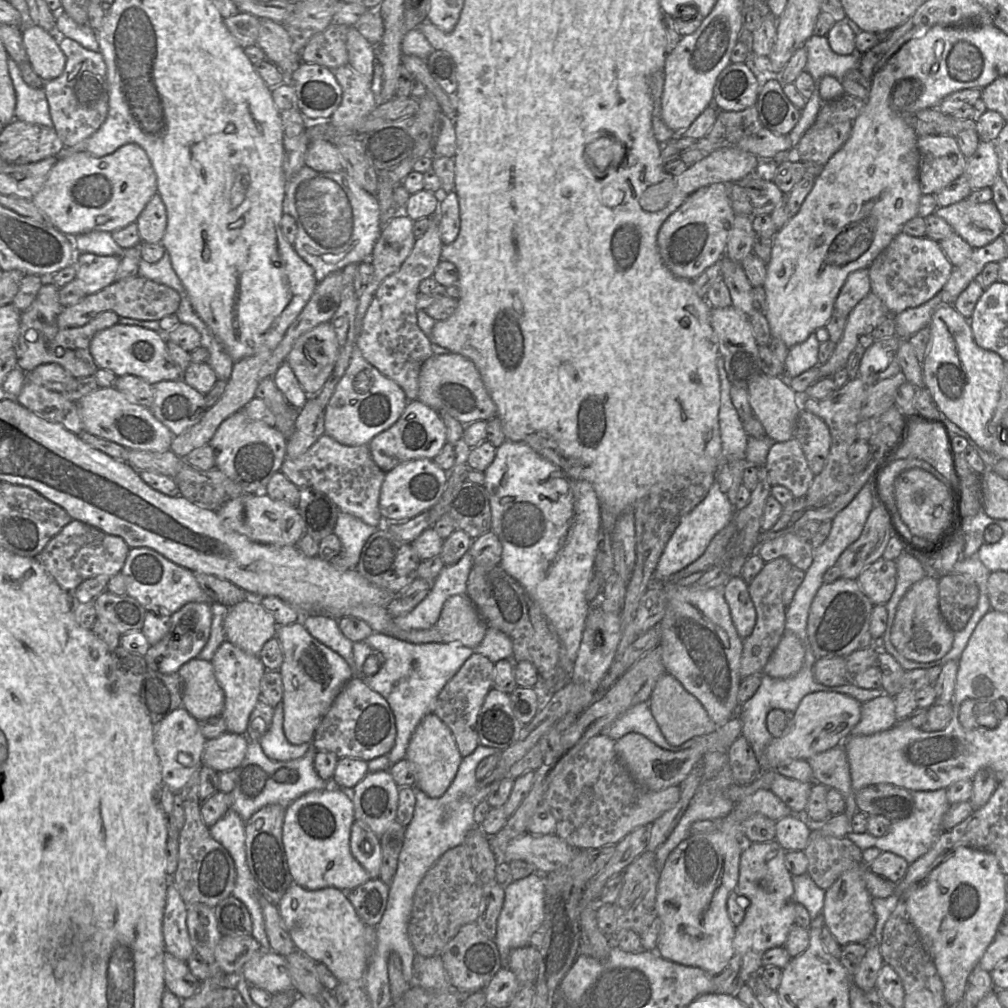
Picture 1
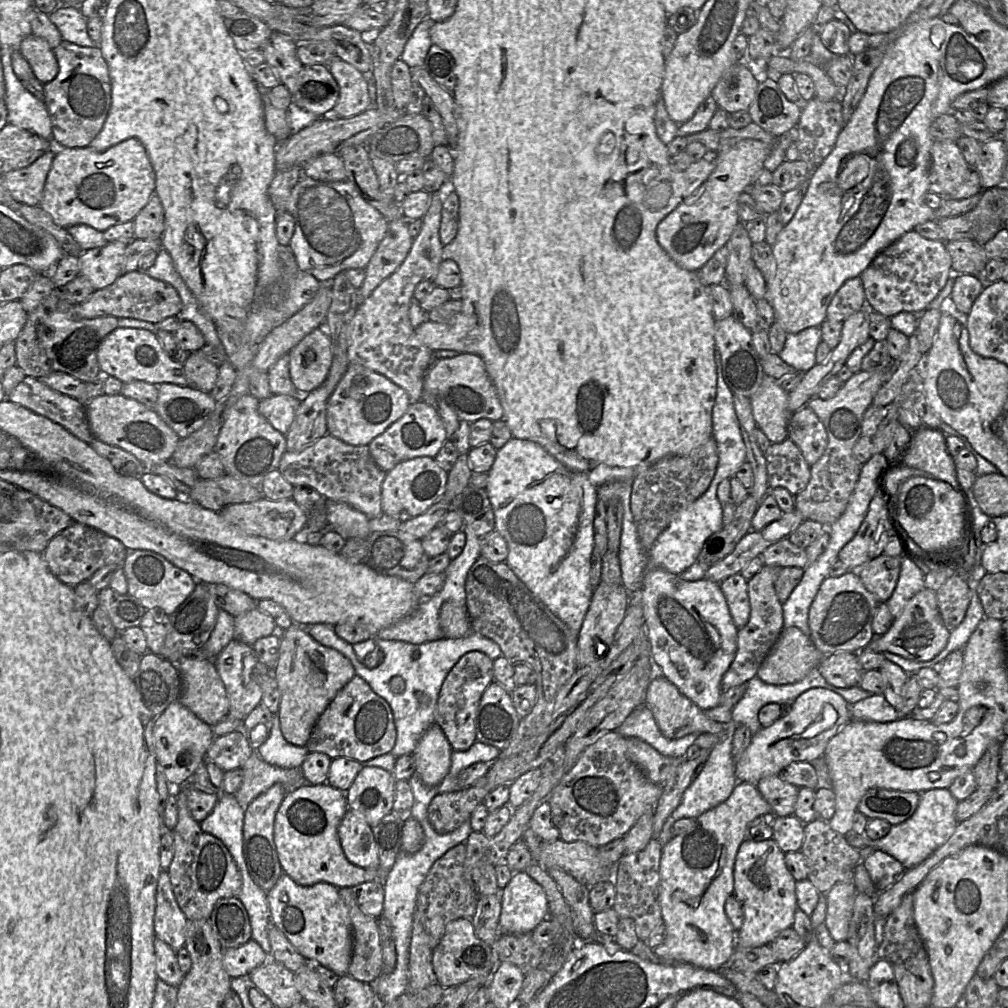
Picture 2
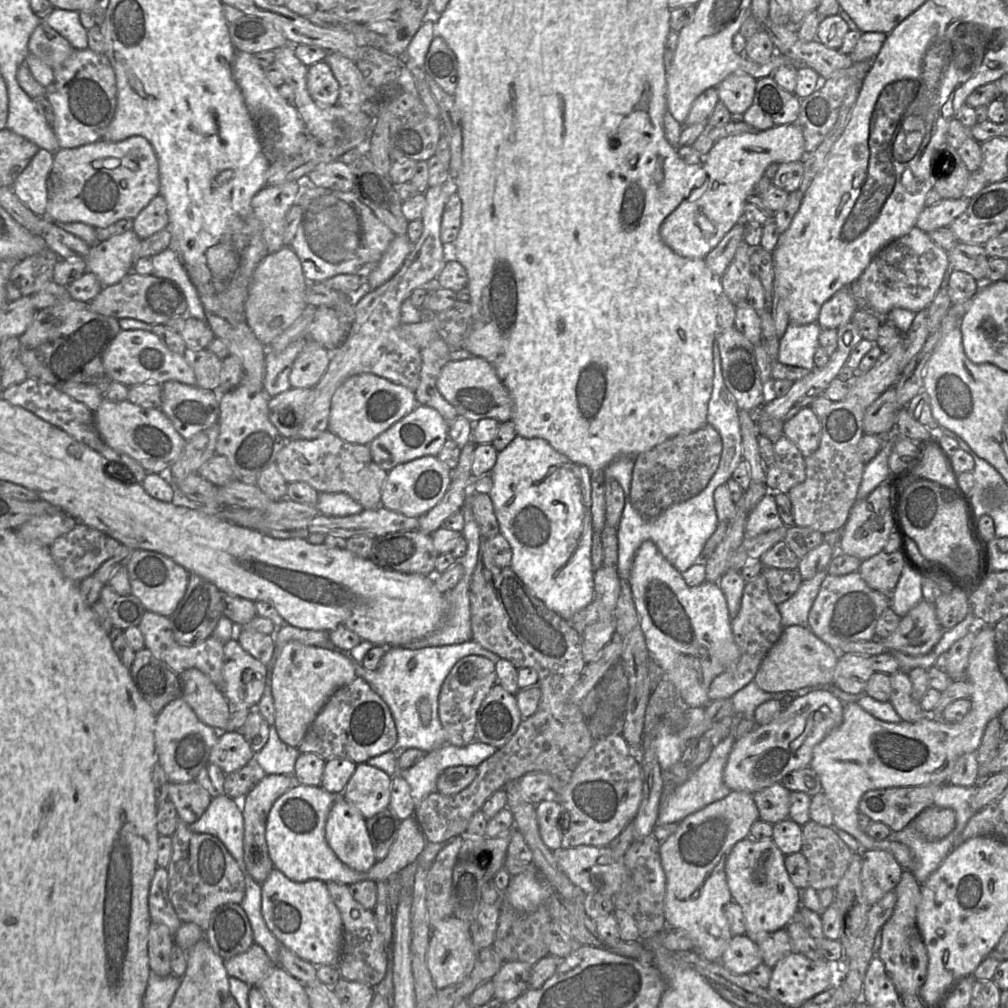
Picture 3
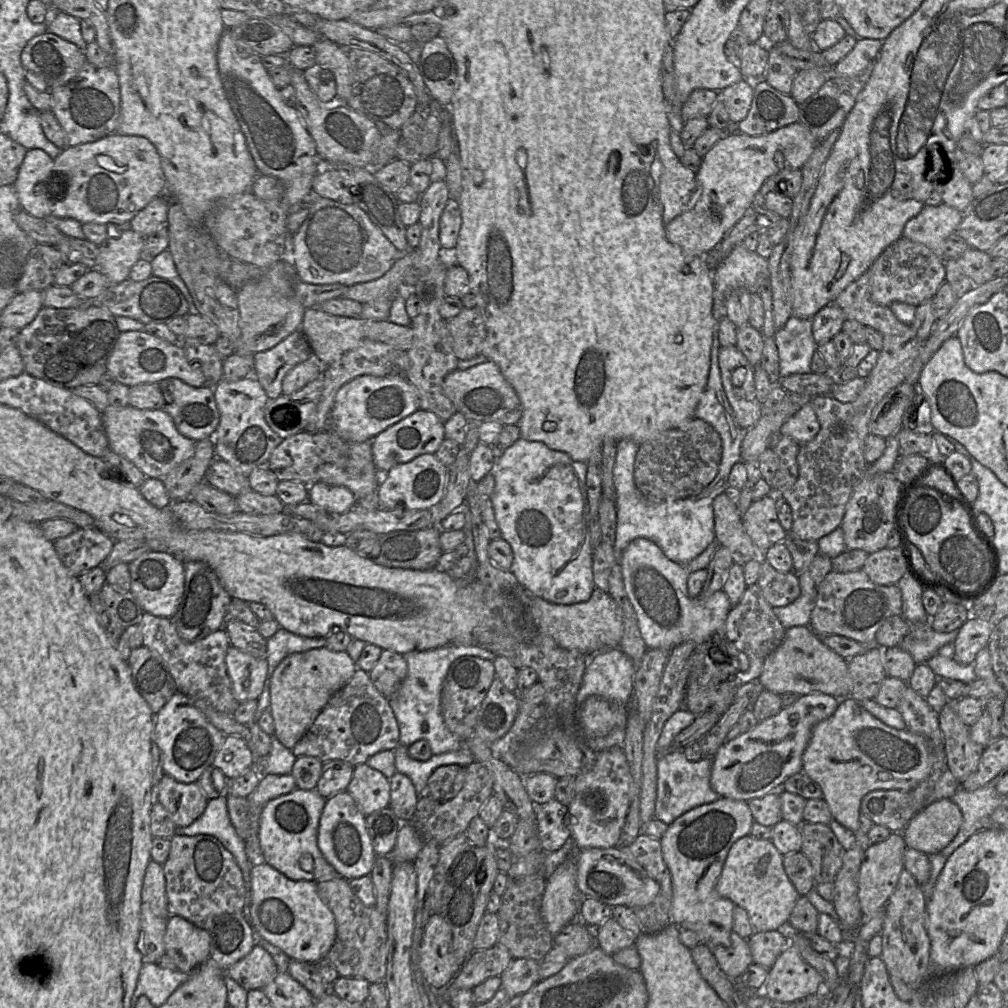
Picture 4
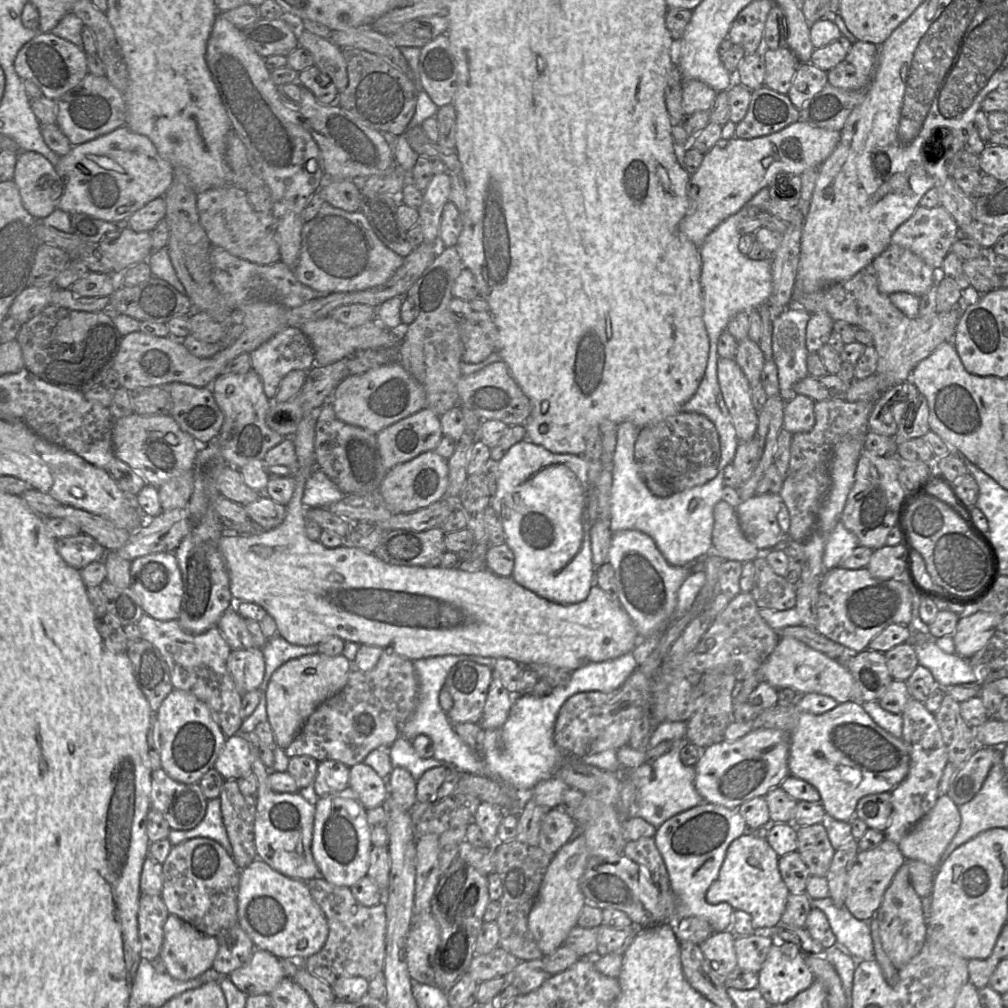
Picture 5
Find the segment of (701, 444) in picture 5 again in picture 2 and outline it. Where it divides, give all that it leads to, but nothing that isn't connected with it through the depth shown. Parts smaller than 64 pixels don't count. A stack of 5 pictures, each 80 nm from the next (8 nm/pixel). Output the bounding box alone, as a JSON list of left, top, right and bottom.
[631,437,718,554]

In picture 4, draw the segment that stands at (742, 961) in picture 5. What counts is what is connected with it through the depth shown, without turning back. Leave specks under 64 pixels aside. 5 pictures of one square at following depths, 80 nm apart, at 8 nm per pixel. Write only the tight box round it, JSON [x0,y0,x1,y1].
[748,930,788,969]

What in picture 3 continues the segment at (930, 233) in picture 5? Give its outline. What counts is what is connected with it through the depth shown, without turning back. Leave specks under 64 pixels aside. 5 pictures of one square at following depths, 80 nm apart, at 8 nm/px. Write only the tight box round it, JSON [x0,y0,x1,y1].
[915,199,970,232]

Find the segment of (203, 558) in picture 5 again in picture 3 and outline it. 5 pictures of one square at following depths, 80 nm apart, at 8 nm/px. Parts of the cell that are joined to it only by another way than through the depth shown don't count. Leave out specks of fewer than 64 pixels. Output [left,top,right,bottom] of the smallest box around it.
[168,573,223,647]

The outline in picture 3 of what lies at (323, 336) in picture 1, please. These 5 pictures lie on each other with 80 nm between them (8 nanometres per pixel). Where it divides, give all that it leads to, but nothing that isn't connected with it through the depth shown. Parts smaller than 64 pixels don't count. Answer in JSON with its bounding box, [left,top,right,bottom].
[290,339,331,388]

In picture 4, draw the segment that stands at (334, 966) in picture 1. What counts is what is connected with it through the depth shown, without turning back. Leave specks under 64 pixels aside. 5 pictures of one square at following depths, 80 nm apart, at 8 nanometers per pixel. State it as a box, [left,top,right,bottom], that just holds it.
[248,863,335,963]

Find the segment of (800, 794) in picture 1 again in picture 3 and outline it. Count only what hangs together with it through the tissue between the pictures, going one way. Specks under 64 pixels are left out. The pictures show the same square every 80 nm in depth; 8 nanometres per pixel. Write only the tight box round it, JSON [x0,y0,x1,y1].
[753,782,790,825]

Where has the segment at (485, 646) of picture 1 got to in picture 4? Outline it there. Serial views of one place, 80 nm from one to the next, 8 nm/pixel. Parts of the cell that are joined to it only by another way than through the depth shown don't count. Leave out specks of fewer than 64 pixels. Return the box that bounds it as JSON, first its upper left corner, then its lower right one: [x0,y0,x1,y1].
[389,646,496,747]

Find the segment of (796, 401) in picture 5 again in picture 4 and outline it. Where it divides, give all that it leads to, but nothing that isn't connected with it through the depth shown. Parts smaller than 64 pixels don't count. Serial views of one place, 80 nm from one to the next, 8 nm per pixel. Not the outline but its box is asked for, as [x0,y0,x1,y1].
[780,403,820,445]

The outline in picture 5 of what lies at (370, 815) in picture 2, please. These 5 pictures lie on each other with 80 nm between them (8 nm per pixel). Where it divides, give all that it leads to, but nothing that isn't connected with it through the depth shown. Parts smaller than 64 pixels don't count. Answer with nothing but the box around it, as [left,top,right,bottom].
[349,763,389,810]

